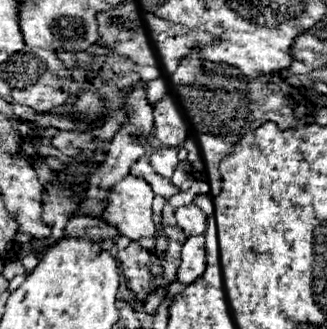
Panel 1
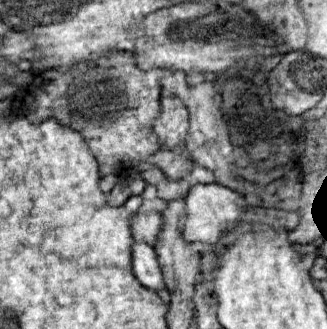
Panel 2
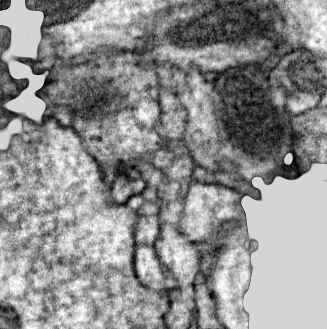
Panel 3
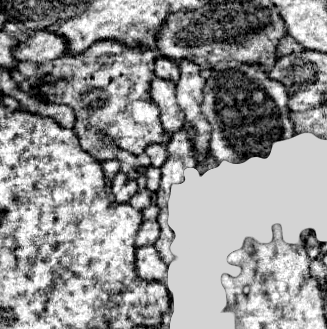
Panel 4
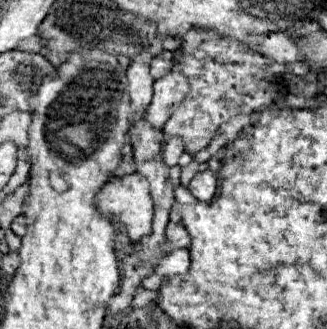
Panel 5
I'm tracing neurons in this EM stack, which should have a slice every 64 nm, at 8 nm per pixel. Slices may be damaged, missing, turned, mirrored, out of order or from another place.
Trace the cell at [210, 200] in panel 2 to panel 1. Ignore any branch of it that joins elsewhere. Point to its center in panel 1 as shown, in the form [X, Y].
[130, 204]

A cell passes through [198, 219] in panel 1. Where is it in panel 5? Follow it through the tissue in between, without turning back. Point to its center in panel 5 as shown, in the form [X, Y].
[176, 238]

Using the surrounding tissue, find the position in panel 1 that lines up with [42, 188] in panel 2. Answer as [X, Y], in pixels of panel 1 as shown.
[270, 193]

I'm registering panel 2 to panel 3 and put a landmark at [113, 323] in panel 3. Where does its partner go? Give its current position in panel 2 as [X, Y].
[113, 323]

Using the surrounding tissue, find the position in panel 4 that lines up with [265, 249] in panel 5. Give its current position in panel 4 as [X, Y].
[61, 249]

